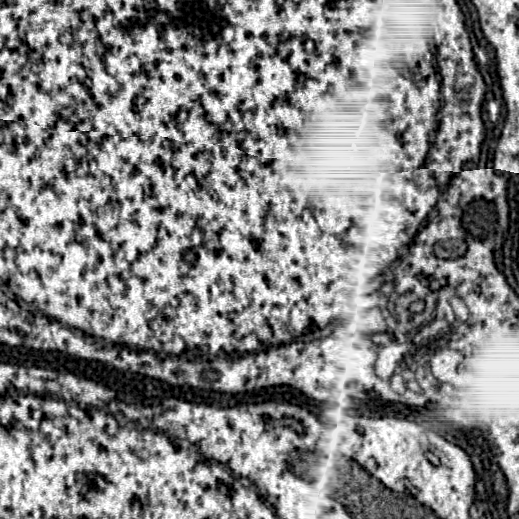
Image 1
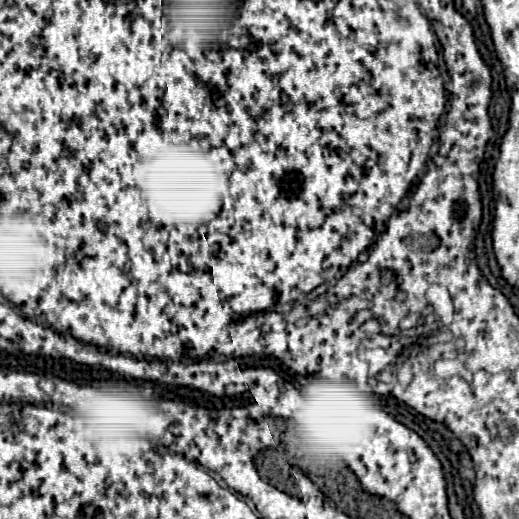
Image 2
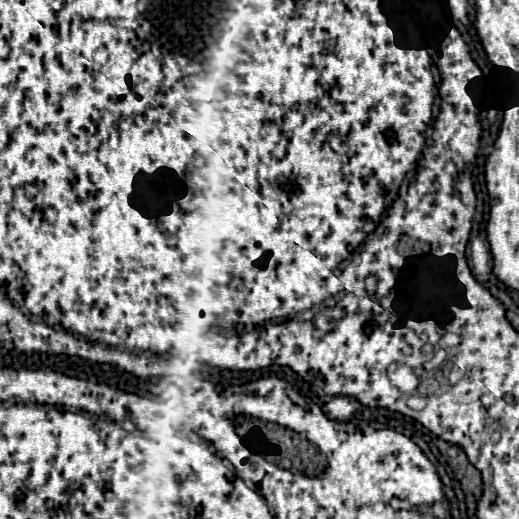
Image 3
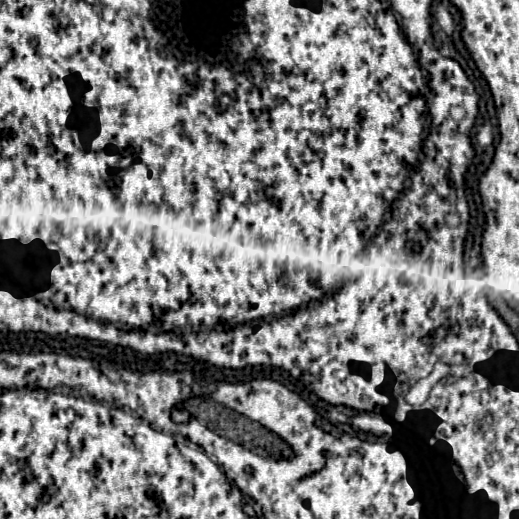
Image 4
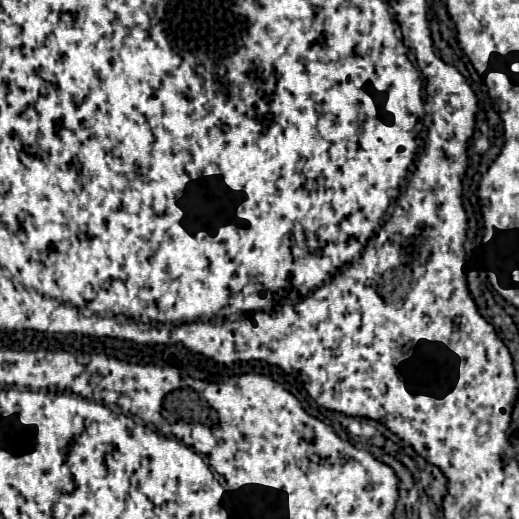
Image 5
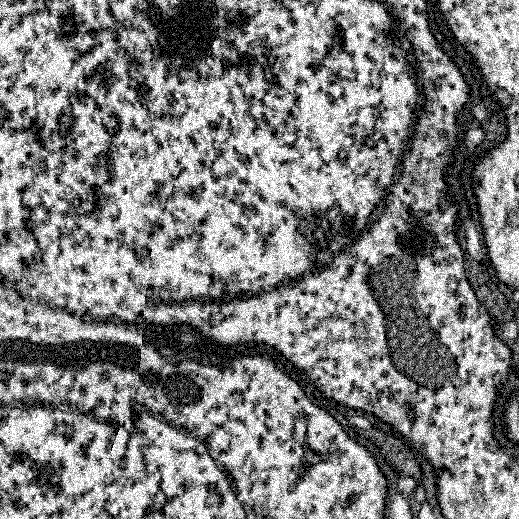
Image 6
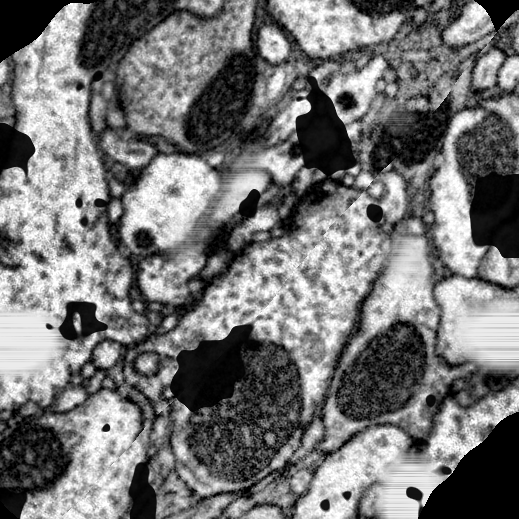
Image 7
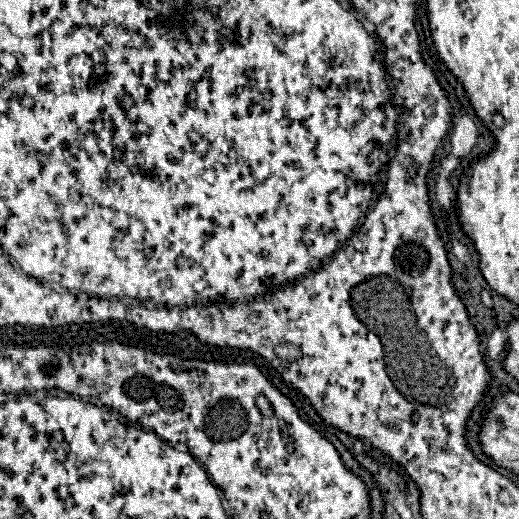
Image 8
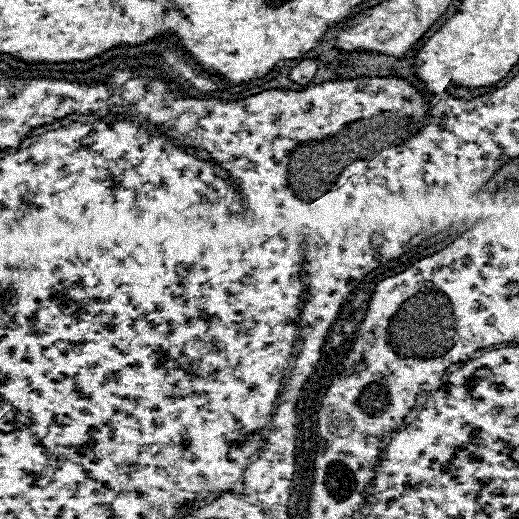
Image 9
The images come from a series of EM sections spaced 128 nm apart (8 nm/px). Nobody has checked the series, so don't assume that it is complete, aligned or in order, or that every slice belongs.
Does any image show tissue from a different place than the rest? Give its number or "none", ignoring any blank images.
7

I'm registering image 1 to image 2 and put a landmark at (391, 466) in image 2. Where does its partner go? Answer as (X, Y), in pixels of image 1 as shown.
(413, 478)

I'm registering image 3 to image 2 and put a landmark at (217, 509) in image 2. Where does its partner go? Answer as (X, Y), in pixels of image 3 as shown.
(224, 490)

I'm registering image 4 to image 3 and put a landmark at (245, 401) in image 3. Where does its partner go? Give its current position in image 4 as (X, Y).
(240, 404)

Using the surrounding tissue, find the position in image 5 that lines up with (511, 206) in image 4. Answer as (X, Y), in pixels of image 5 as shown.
(518, 207)

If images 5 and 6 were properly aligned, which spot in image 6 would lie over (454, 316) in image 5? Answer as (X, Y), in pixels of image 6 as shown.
(459, 303)

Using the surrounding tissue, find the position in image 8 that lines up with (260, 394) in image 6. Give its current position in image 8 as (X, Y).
(255, 407)

